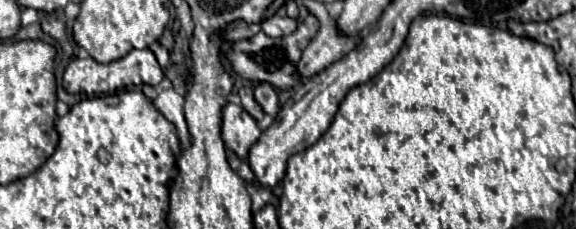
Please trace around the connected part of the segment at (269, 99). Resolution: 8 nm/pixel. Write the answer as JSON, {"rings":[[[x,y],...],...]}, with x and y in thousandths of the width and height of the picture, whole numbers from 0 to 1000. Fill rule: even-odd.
{"rings":[[[448,367],[441,384],[441,419],[444,419],[444,445],[455,463],[455,480],[479,515],[483,507],[483,480],[486,480],[486,454],[483,454],[483,419],[479,419],[479,393],[469,376],[469,367]]]}

